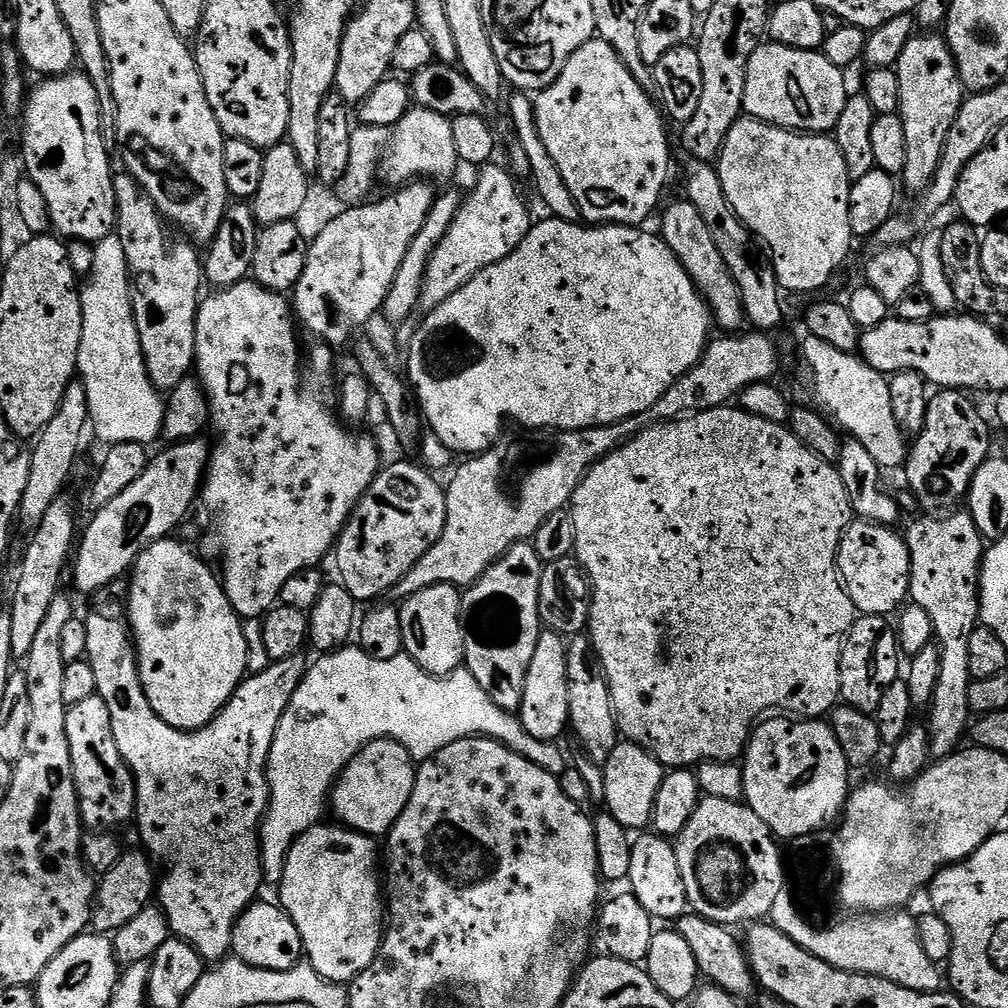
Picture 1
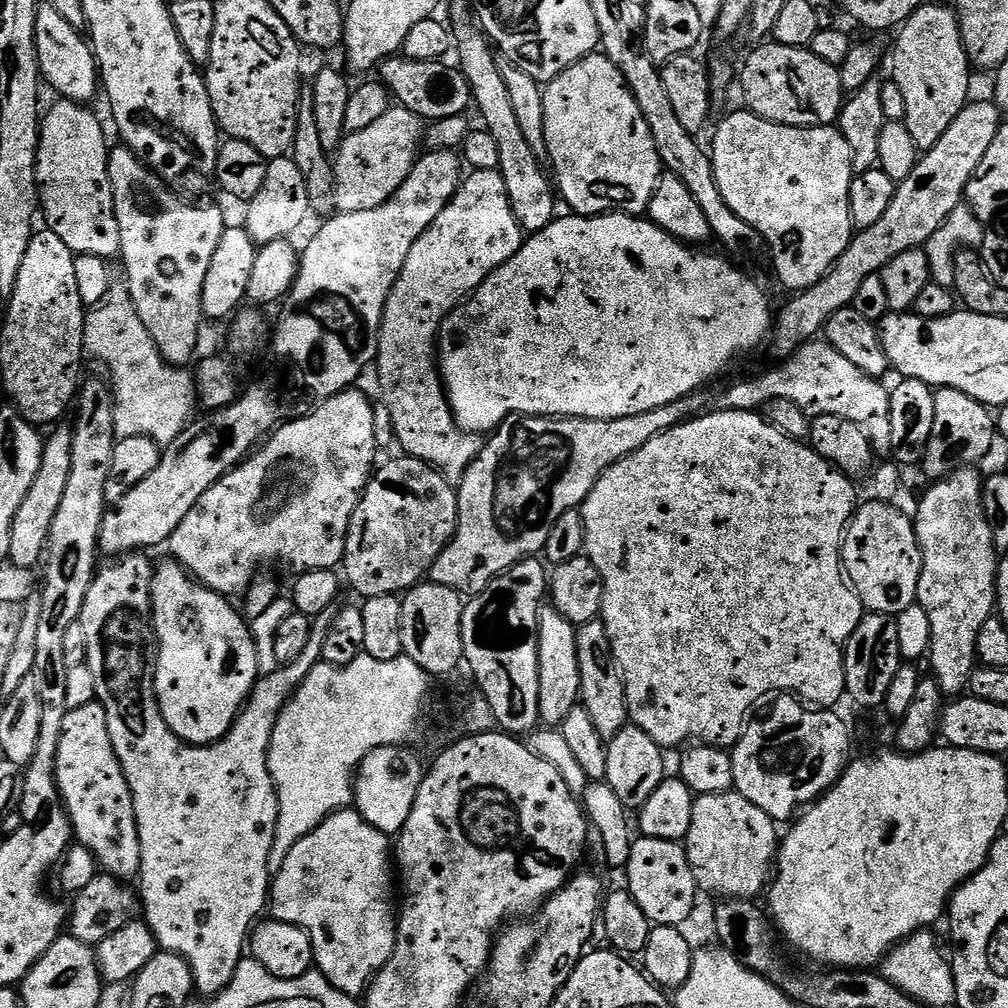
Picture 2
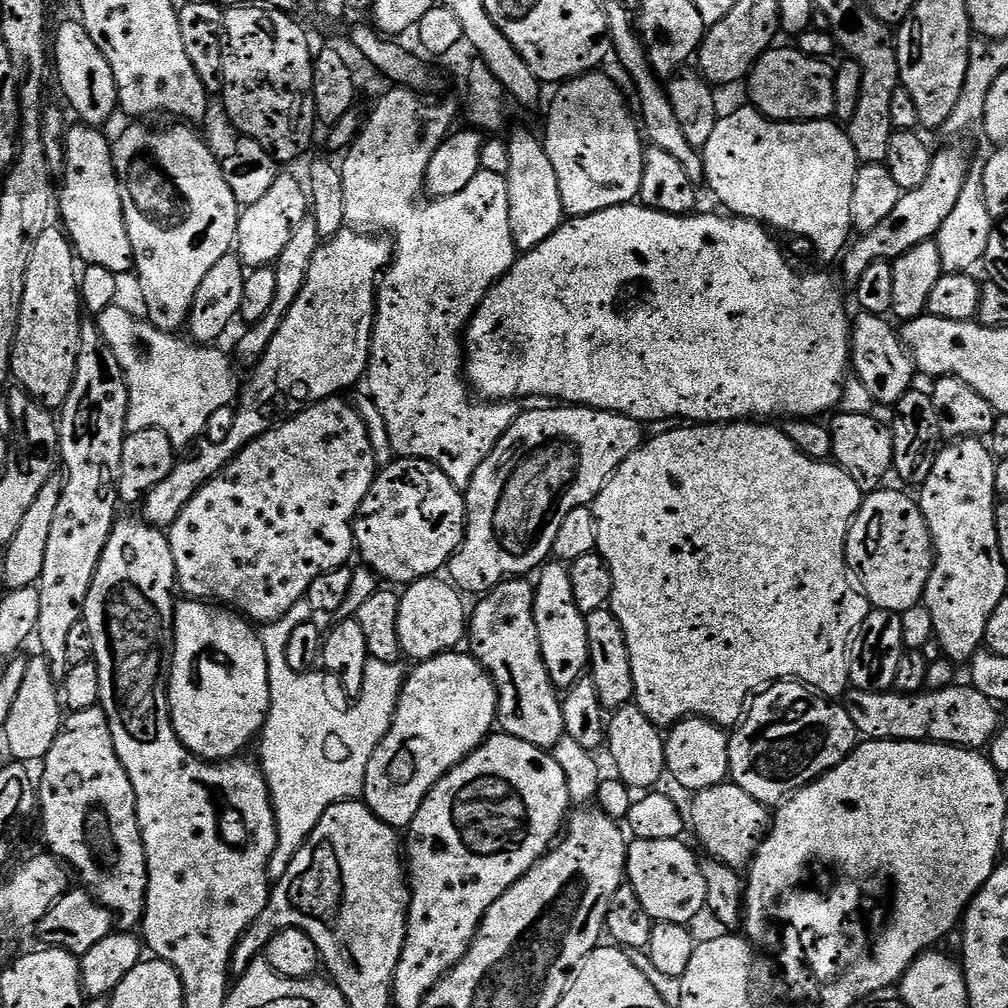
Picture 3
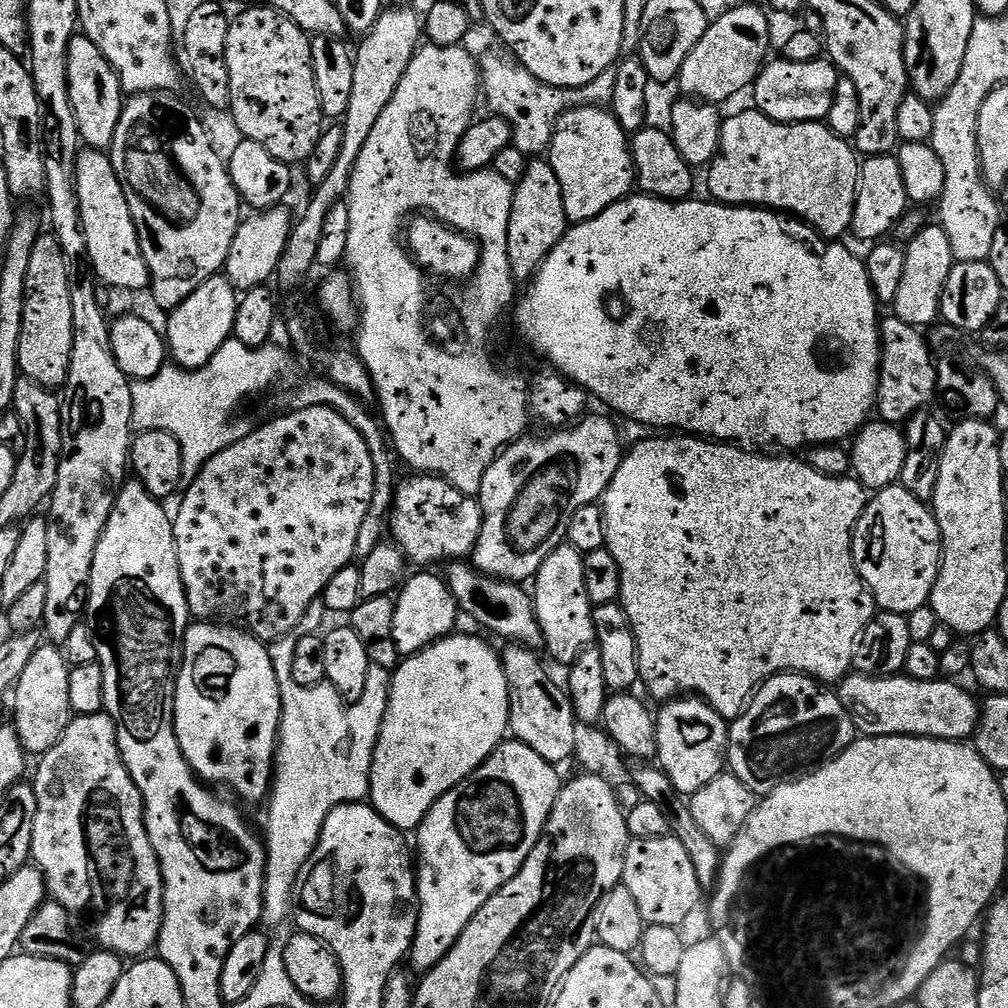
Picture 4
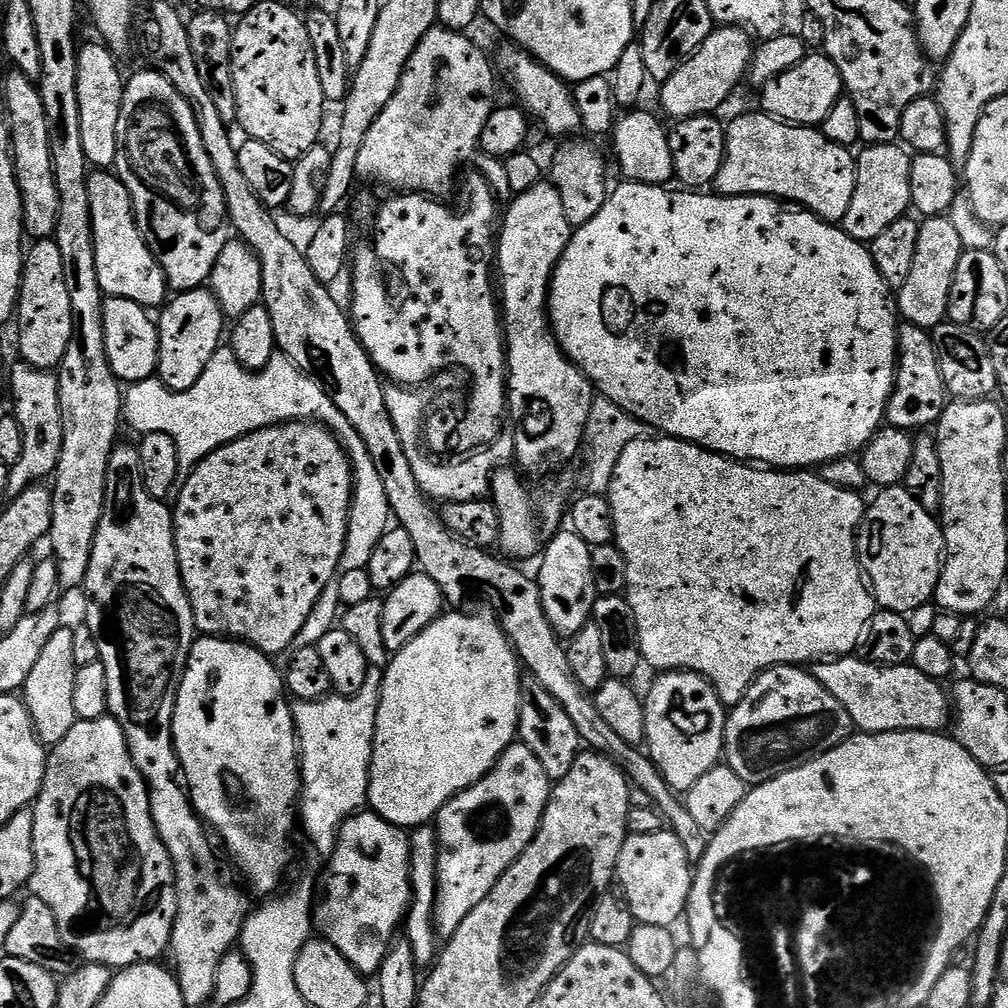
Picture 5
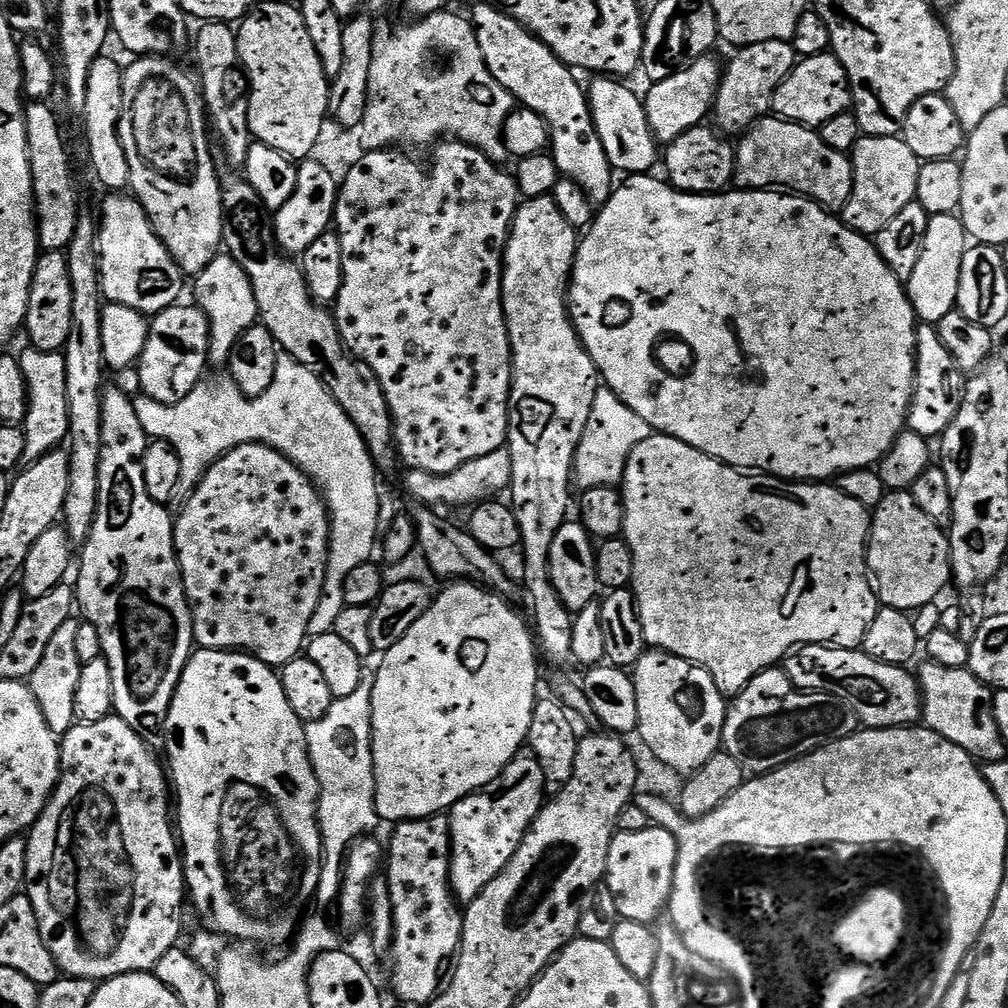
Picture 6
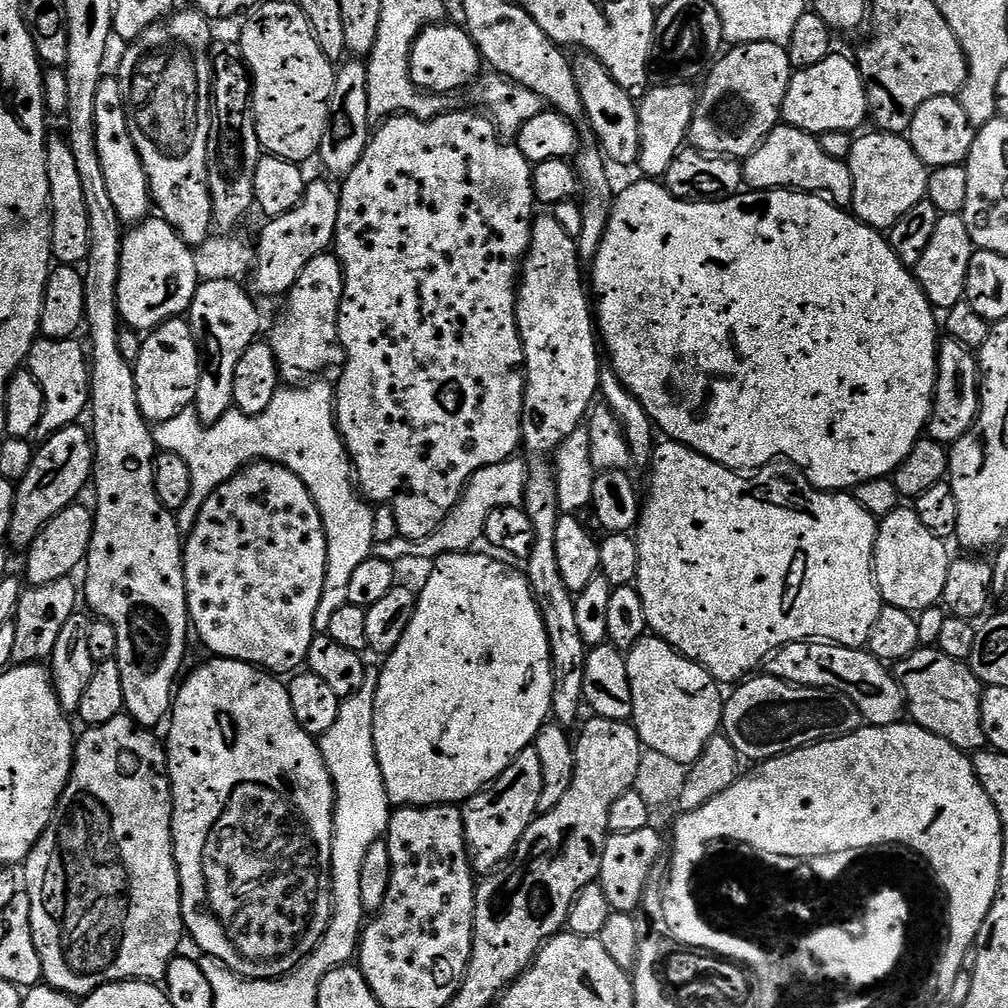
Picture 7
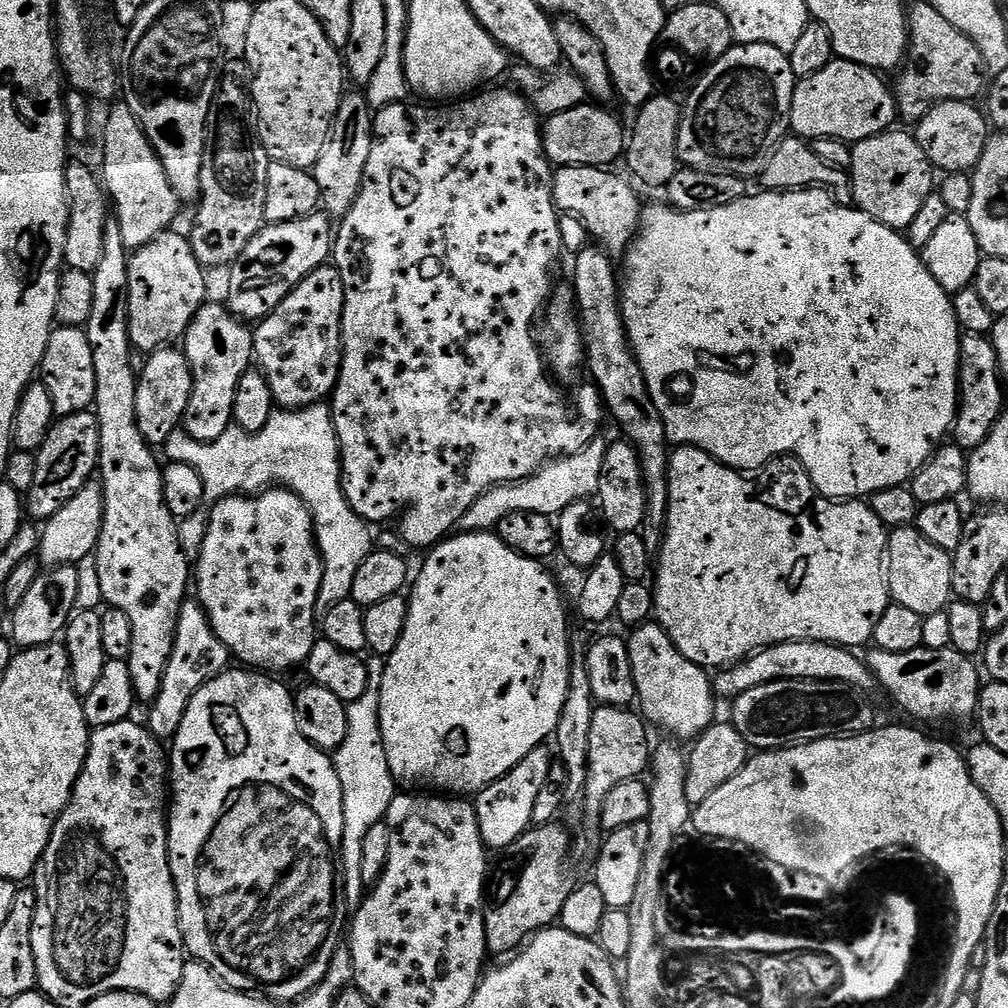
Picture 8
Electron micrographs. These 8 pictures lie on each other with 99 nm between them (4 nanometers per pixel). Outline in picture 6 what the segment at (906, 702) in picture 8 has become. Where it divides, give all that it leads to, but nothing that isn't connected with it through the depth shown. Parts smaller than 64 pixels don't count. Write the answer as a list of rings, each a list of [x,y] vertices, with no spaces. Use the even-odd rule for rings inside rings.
[[[924,662],[918,671],[920,682],[920,694],[922,697],[922,724],[932,732],[942,734],[946,742],[954,742],[954,746],[962,746],[966,754],[970,754],[973,760],[981,765],[993,764],[1005,759],[1006,741],[998,730],[998,722],[994,718],[990,707],[990,689],[987,684],[983,684],[978,677],[968,668],[950,670],[946,666],[938,666],[931,662]]]

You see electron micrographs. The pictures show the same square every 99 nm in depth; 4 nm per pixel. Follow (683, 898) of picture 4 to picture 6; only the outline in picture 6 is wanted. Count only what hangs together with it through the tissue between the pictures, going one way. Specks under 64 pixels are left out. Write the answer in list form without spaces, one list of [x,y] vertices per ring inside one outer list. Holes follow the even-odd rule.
[[[650,826],[646,830],[637,830],[635,834],[617,831],[610,842],[610,854],[606,862],[604,880],[608,884],[608,892],[616,903],[614,912],[619,919],[633,920],[643,924],[652,924],[661,919],[661,914],[667,909],[668,900],[671,898],[671,890],[674,886],[675,864],[682,860],[681,845],[677,844],[674,834],[670,830]]]

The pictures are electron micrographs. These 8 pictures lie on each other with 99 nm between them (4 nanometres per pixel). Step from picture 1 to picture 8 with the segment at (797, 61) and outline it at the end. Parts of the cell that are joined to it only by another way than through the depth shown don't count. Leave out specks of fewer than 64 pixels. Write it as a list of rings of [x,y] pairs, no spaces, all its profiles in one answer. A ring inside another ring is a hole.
[[[833,58],[826,70],[797,79],[790,106],[790,128],[795,135],[811,142],[818,138],[838,138],[845,142],[881,136],[897,123],[896,98],[871,68],[849,60]]]

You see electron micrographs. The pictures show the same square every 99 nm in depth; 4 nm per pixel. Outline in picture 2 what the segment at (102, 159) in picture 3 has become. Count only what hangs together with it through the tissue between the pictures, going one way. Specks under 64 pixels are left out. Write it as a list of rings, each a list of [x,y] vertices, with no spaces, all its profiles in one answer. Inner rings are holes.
[[[61,99],[43,113],[40,121],[40,145],[36,159],[36,183],[40,185],[40,208],[48,219],[47,231],[58,234],[74,254],[82,256],[120,256],[120,231],[114,214],[114,198],[108,177],[110,144],[104,141],[104,128],[91,112],[91,107]]]

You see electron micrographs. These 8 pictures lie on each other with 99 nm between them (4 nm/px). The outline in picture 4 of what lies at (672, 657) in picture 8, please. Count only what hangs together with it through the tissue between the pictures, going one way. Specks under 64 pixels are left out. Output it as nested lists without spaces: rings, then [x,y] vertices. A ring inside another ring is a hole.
[[[695,694],[669,700],[661,708],[664,709],[655,713],[655,759],[677,792],[690,798],[698,790],[702,790],[702,786],[714,782],[714,778],[718,778],[725,771],[730,724]]]

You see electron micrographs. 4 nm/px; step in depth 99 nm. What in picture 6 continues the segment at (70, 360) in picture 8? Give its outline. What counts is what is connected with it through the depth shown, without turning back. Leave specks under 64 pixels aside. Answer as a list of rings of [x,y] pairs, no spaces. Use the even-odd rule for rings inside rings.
[[[25,347],[24,353],[19,353],[18,359],[20,369],[26,378],[28,386],[28,417],[22,425],[26,434],[26,454],[25,461],[41,460],[47,452],[55,452],[61,447],[60,444],[69,439],[68,435],[68,370],[65,360],[65,353],[47,352],[46,350],[38,350],[37,348]]]

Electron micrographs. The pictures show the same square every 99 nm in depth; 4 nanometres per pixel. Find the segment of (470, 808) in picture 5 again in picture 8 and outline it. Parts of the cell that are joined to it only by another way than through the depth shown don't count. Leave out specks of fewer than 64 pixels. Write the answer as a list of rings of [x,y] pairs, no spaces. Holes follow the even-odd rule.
[[[541,746],[530,750],[530,754],[526,754],[526,758],[518,762],[518,766],[511,768],[505,776],[495,780],[493,784],[487,784],[481,792],[475,793],[478,830],[482,834],[485,849],[506,850],[533,827],[534,801],[538,799],[542,786],[548,783],[548,775],[554,763],[553,753],[549,749],[548,753],[546,749],[547,747]]]

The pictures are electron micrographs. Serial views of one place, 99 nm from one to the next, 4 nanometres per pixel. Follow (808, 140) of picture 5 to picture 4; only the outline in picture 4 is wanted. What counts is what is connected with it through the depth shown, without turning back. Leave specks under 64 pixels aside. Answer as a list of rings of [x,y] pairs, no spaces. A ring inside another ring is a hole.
[[[751,110],[752,112],[740,112],[737,116],[728,116],[722,126],[722,138],[720,139],[720,154],[712,161],[707,169],[708,188],[713,201],[730,204],[733,206],[755,206],[769,210],[777,210],[781,213],[793,212],[796,216],[801,216],[808,224],[813,224],[818,231],[828,238],[840,238],[843,232],[847,233],[852,227],[852,215],[856,205],[856,187],[860,181],[861,157],[858,155],[855,147],[849,141],[844,140],[838,134],[834,134],[824,122],[809,122],[807,124],[783,124],[777,120],[771,120],[764,112]]]

